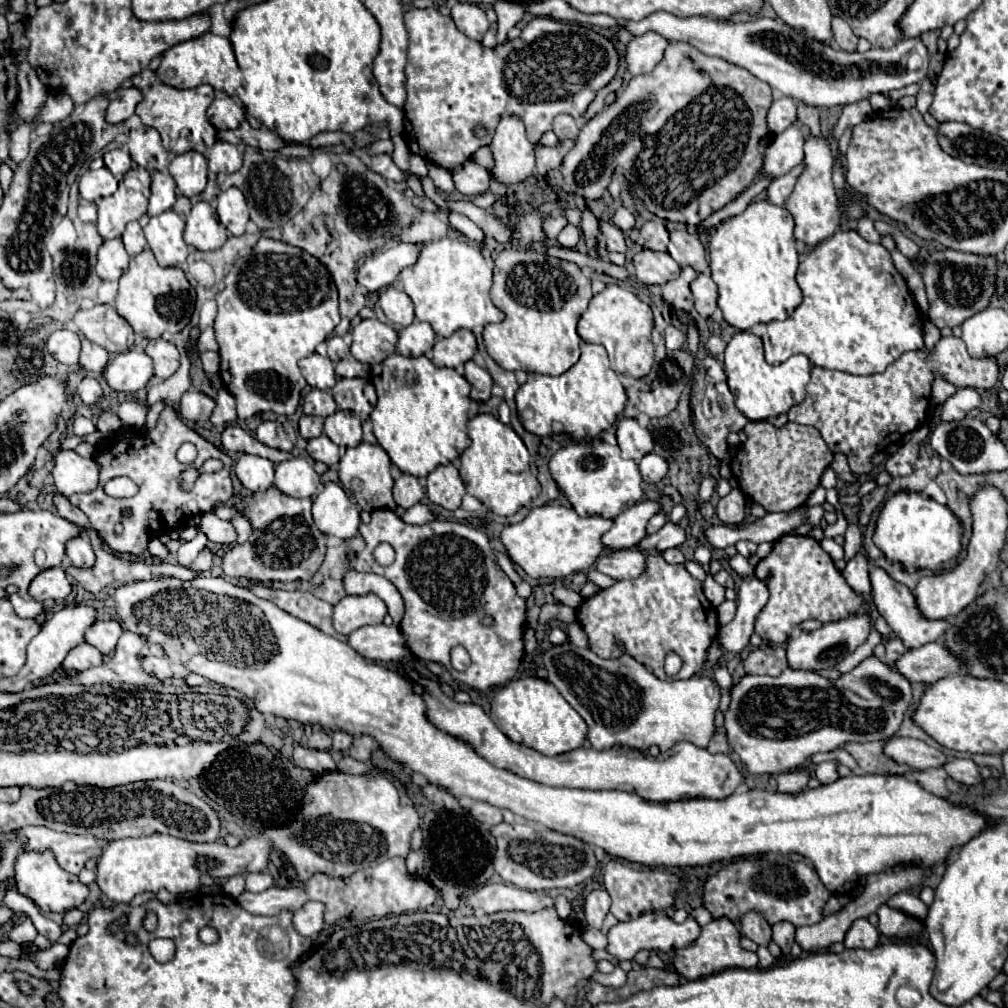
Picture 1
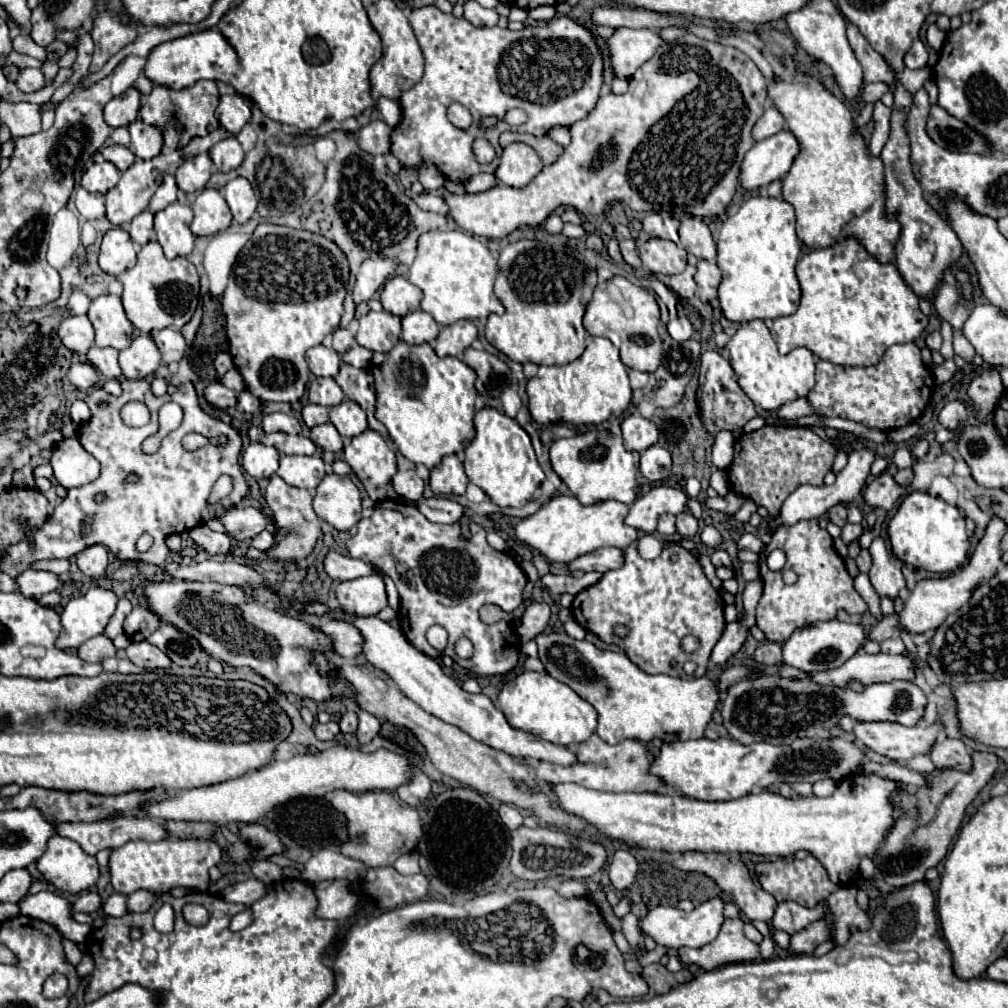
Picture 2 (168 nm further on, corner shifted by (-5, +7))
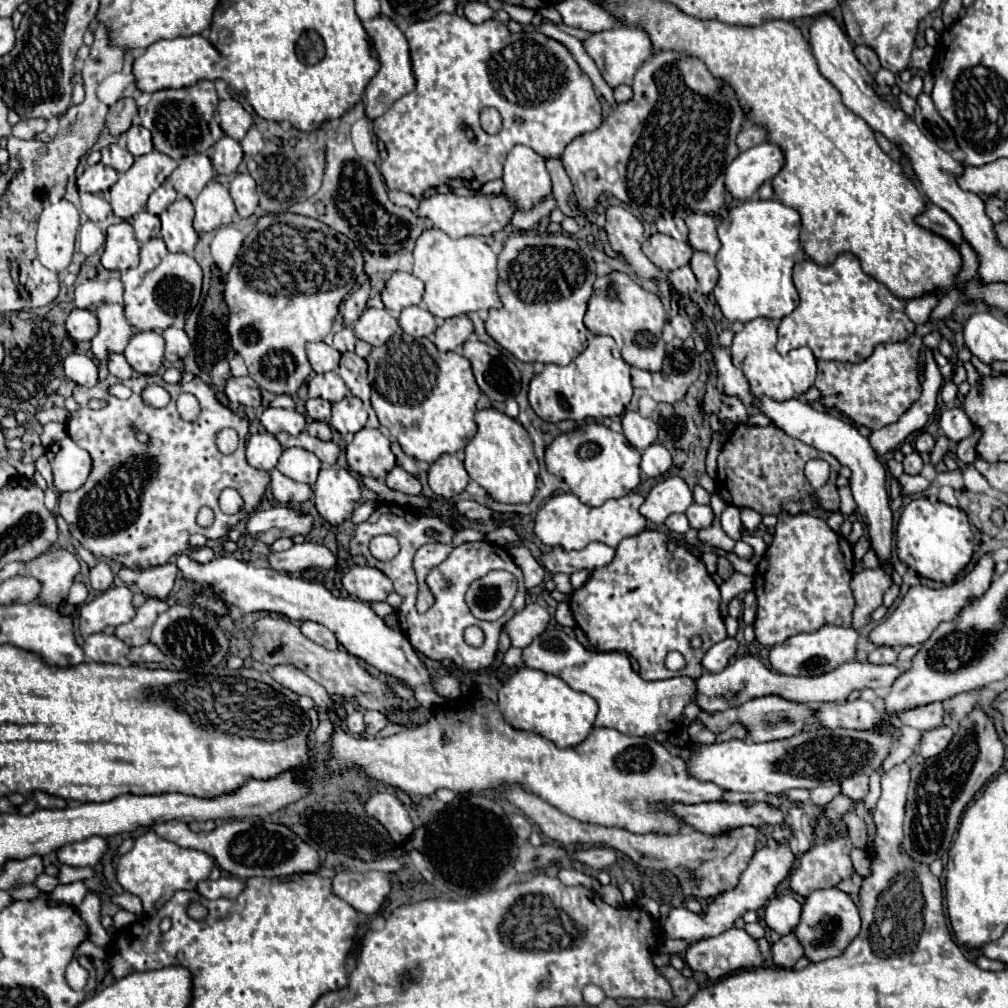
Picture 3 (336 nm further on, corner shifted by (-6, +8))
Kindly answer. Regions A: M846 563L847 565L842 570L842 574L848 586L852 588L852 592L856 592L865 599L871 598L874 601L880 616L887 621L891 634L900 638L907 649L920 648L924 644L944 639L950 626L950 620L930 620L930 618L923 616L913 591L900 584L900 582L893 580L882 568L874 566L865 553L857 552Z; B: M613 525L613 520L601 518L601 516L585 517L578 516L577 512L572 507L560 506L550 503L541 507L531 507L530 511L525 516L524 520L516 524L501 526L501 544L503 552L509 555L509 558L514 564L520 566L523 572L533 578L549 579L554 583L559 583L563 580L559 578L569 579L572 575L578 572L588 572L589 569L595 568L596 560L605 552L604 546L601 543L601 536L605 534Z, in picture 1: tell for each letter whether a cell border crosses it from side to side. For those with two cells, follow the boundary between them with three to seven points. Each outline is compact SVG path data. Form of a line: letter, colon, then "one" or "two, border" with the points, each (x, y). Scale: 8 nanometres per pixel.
A: two, border (871, 563), (869, 567), (871, 597)
B: one

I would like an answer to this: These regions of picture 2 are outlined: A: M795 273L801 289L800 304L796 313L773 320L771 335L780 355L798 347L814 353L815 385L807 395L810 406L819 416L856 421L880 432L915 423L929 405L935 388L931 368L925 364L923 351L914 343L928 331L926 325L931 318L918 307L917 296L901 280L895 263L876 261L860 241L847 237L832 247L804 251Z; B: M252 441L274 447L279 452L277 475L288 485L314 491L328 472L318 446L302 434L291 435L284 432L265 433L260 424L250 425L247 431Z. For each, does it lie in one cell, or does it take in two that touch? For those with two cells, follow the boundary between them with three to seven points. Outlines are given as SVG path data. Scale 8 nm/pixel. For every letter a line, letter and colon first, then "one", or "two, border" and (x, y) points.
A: two, border (913, 342), (892, 344), (874, 364), (867, 366), (849, 366), (819, 357), (816, 359)
B: two, border (319, 453), (310, 455), (283, 453), (280, 455)

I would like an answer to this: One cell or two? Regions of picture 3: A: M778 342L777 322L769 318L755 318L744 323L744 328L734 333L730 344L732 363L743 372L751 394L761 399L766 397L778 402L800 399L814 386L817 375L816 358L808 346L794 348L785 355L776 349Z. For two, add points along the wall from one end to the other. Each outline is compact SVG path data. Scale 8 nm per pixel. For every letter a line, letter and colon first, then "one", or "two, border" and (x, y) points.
A: one

